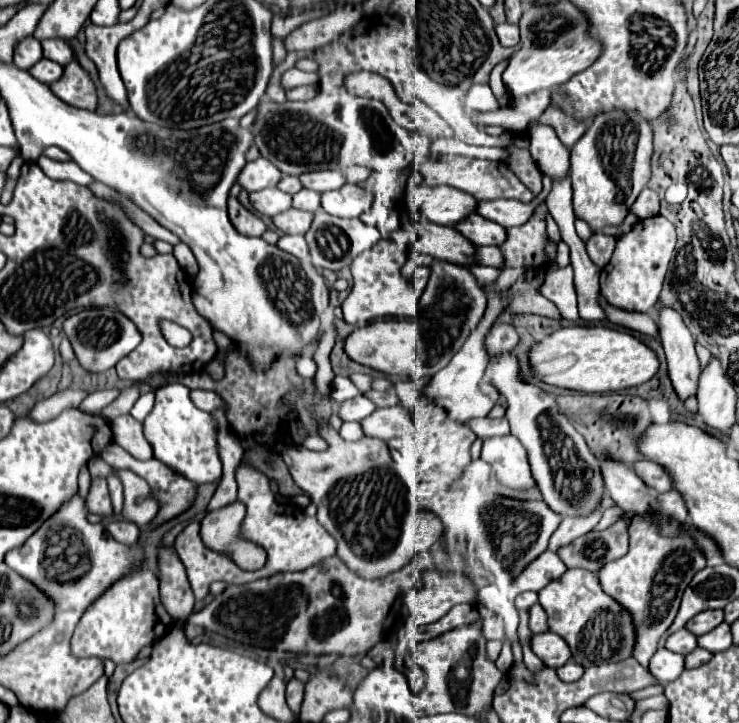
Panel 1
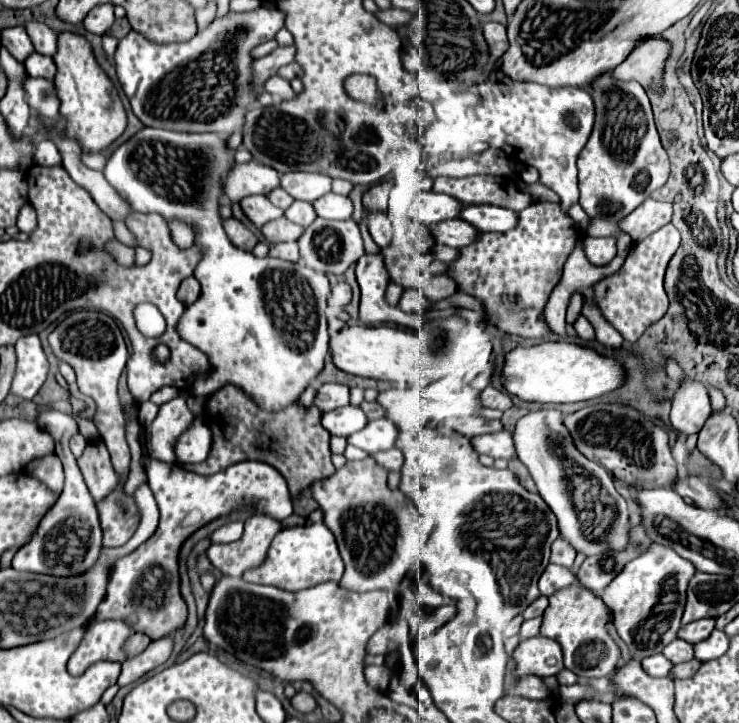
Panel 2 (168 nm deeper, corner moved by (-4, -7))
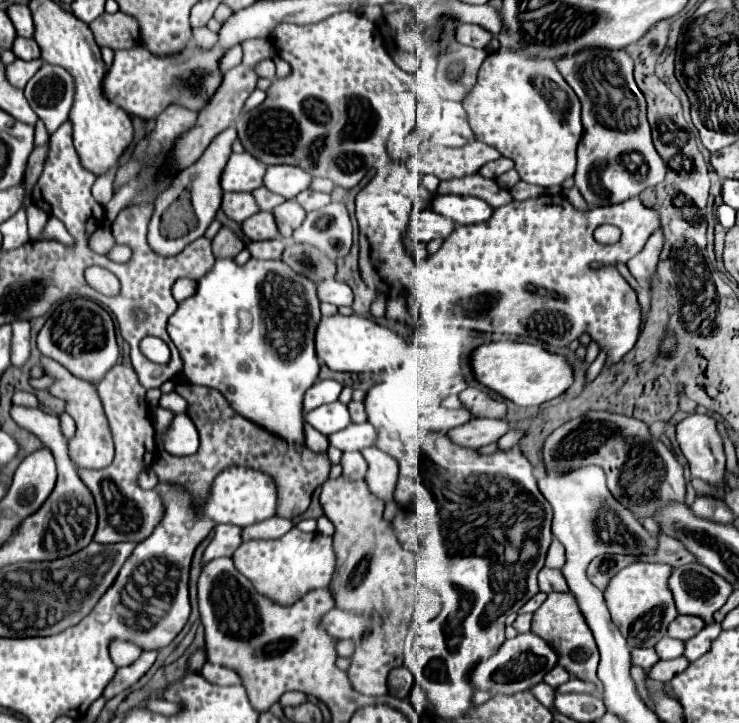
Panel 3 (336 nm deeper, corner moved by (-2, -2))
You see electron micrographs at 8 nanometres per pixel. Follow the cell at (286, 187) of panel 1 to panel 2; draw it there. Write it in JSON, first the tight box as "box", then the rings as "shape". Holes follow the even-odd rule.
{"box":[267,187,293,209],"shape":[[[281,187],[273,189],[273,193],[269,193],[267,199],[269,199],[273,205],[281,207],[281,209],[287,209],[287,207],[293,203],[293,197],[289,197],[289,193],[285,193]]]}

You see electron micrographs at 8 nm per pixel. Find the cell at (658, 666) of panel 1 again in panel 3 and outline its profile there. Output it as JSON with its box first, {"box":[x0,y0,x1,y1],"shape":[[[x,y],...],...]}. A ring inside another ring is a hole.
{"box":[631,648,659,672],"shape":[[[635,648],[631,652],[631,660],[633,660],[633,664],[641,666],[647,672],[647,670],[651,670],[659,662],[659,656],[657,656],[655,648]]]}

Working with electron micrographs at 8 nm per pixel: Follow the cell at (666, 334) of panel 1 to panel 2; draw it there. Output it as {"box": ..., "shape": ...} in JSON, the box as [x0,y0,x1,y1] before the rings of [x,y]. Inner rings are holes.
{"box":[671,379,711,435],"shape":[[[685,379],[681,387],[677,387],[675,397],[671,401],[671,425],[673,429],[693,435],[703,429],[705,421],[709,419],[711,405],[709,395],[703,383]]]}

